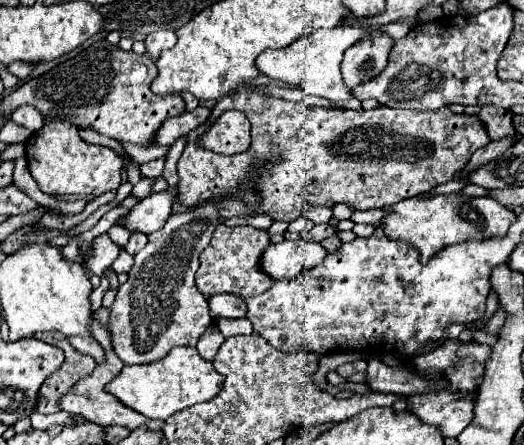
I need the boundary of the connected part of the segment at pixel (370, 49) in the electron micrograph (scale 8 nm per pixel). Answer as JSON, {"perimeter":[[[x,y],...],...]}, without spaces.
{"perimeter":[[[373,31],[367,39],[357,41],[345,51],[345,59],[341,63],[341,73],[345,85],[351,89],[367,79],[373,79],[387,65],[389,51],[393,47],[393,39],[383,31]]]}

